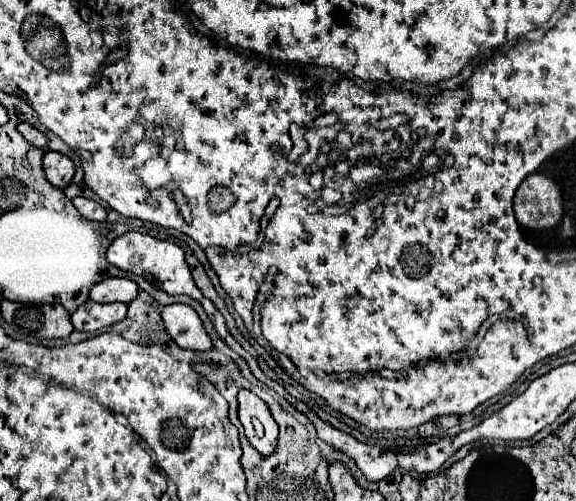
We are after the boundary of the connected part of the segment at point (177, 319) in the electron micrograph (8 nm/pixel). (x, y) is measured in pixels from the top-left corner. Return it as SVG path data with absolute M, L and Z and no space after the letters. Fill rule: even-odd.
M169 304L163 306L161 318L169 336L175 340L179 348L185 350L211 350L211 340L191 306L185 304Z

